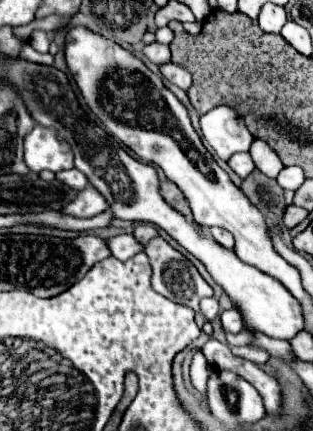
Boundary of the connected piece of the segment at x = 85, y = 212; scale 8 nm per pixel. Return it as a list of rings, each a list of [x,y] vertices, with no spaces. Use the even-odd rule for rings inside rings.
[[[88,186],[64,210],[66,210],[66,214],[74,214],[78,218],[90,218],[90,216],[96,216],[96,214],[100,214],[100,212],[104,212],[108,208],[110,206],[108,206],[106,198],[94,186]]]

